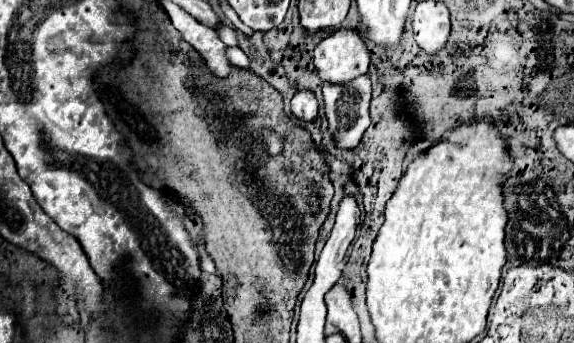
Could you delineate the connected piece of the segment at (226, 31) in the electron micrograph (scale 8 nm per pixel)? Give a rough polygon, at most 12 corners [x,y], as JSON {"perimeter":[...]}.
{"perimeter":[[219,24],[217,34],[227,46],[237,46],[235,30]]}

